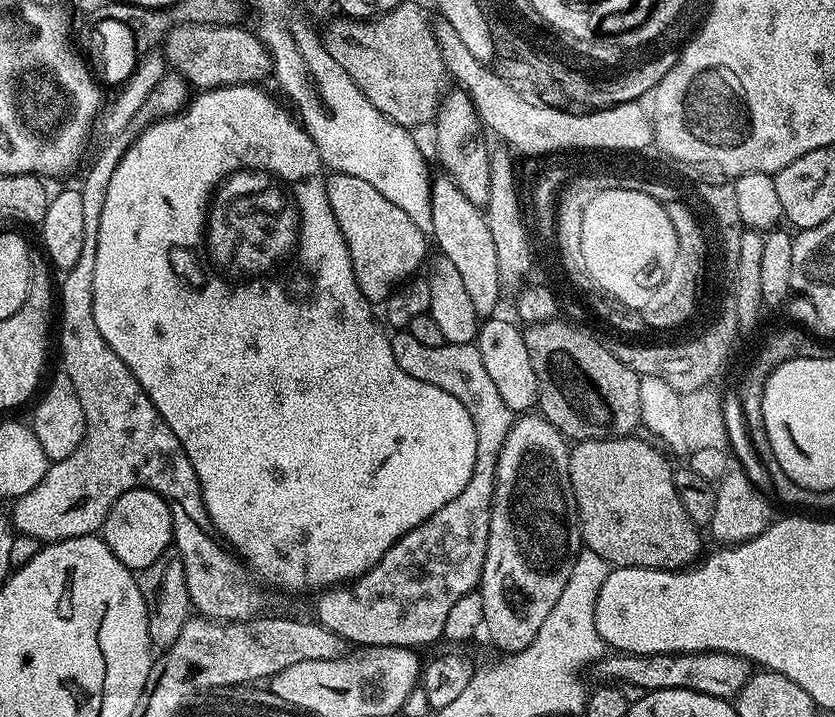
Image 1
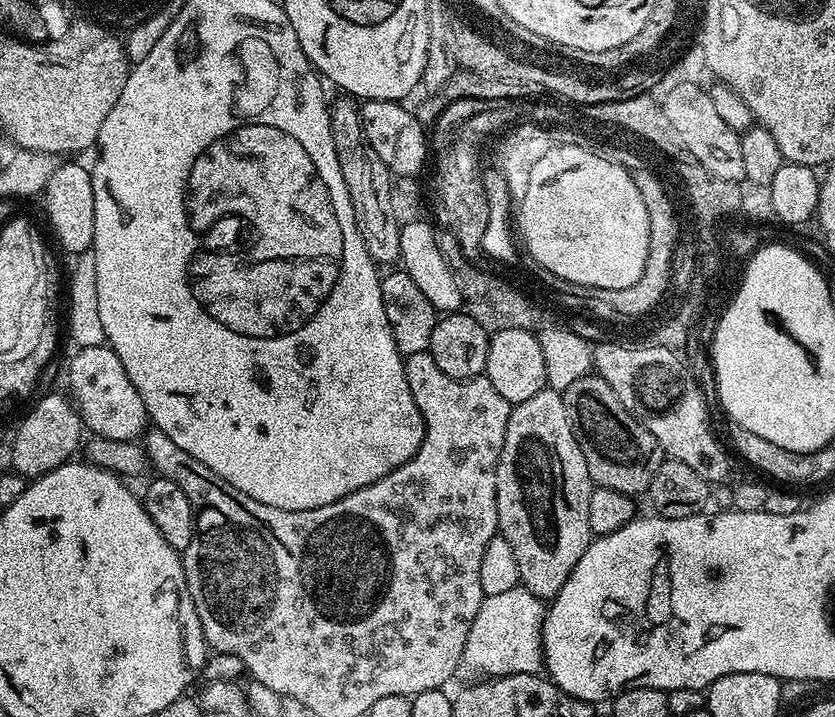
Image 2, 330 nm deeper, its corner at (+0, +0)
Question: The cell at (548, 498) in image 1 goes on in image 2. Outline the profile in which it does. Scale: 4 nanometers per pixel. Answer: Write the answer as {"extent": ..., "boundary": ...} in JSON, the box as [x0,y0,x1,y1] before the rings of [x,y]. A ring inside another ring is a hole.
{"extent":[496,386,594,602],"boundary":[[[545,386],[541,392],[534,394],[534,398],[526,398],[526,402],[515,405],[508,419],[496,471],[498,532],[514,550],[514,558],[520,567],[520,584],[543,602],[551,601],[562,586],[566,586],[566,578],[570,578],[574,566],[578,566],[578,558],[586,554],[594,539],[590,526],[590,494],[593,487],[590,470],[586,466],[586,458],[582,458],[563,395]]]}

